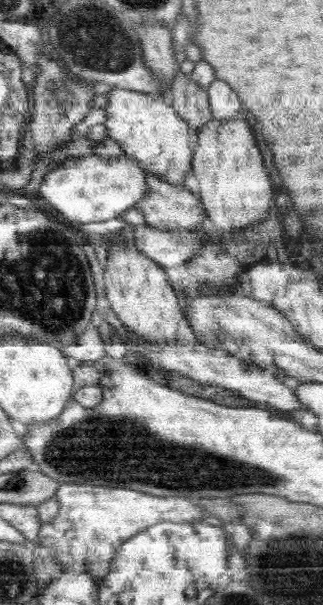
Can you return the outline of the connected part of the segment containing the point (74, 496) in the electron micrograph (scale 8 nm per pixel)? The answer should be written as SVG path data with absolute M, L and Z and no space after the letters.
M62 483L54 498L59 503L57 516L41 526L38 543L52 550L54 561L61 564L63 573L93 574L97 582L110 571L111 561L123 541L165 520L191 523L203 518L206 511L182 495L153 496L136 489L91 483Z

